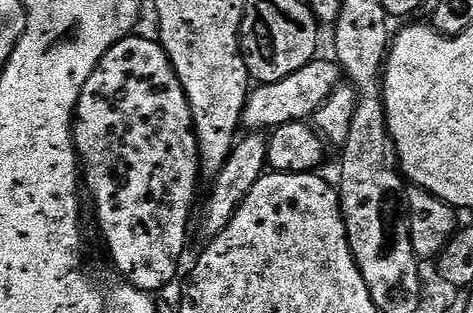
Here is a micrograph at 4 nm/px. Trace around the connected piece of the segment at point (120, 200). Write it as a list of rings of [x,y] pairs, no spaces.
[[[132,36],[123,38],[97,64],[93,76],[85,80],[85,88],[81,88],[81,96],[77,100],[75,121],[73,123],[73,137],[75,152],[81,163],[81,178],[91,189],[91,198],[95,201],[95,214],[99,217],[99,230],[107,241],[107,250],[111,253],[111,262],[119,269],[119,274],[128,286],[135,286],[144,290],[146,294],[154,295],[166,288],[179,273],[179,257],[187,246],[187,221],[191,218],[191,205],[195,202],[195,185],[201,182],[201,167],[199,165],[199,145],[196,144],[195,130],[191,126],[191,113],[185,92],[181,88],[181,80],[177,80],[177,72],[169,60],[169,56],[154,37],[139,38]]]

